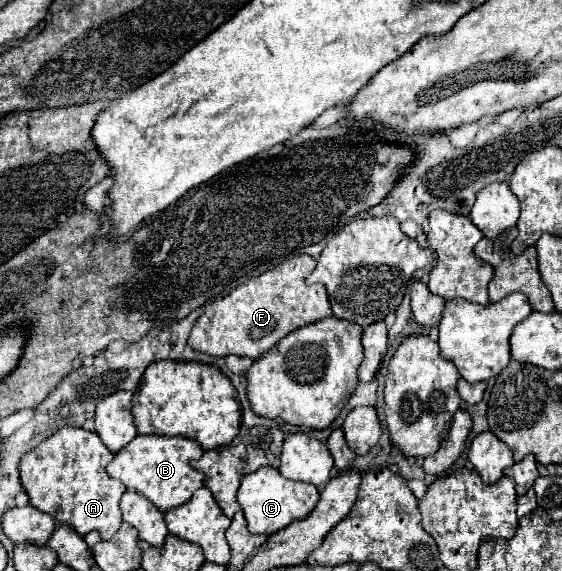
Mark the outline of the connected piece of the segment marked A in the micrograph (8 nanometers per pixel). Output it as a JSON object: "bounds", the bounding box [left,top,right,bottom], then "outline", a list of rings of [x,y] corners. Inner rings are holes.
{"bounds":[19,426,125,540],"outline":[[[65,426],[23,456],[19,464],[21,484],[31,504],[51,514],[55,522],[69,524],[81,536],[99,530],[103,540],[111,540],[121,526],[119,500],[125,492],[125,486],[105,472],[111,458],[113,454],[95,432]]]}

